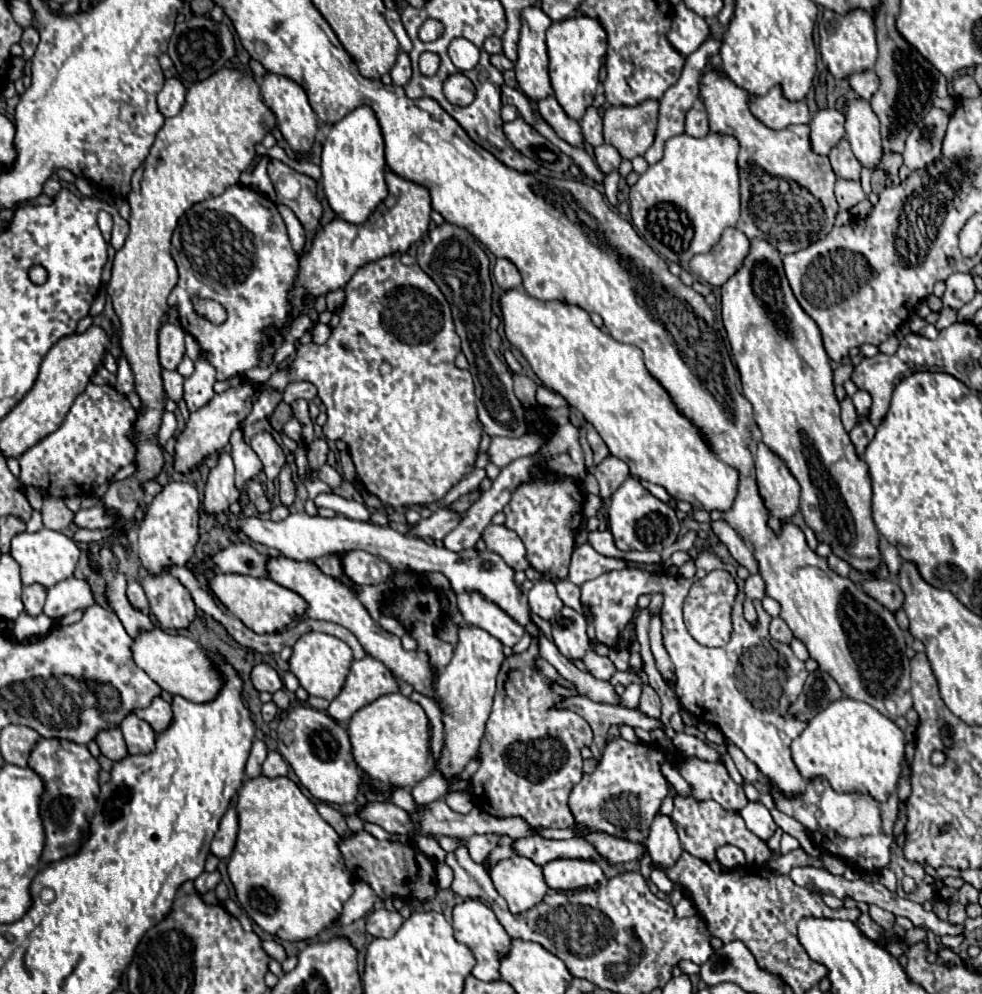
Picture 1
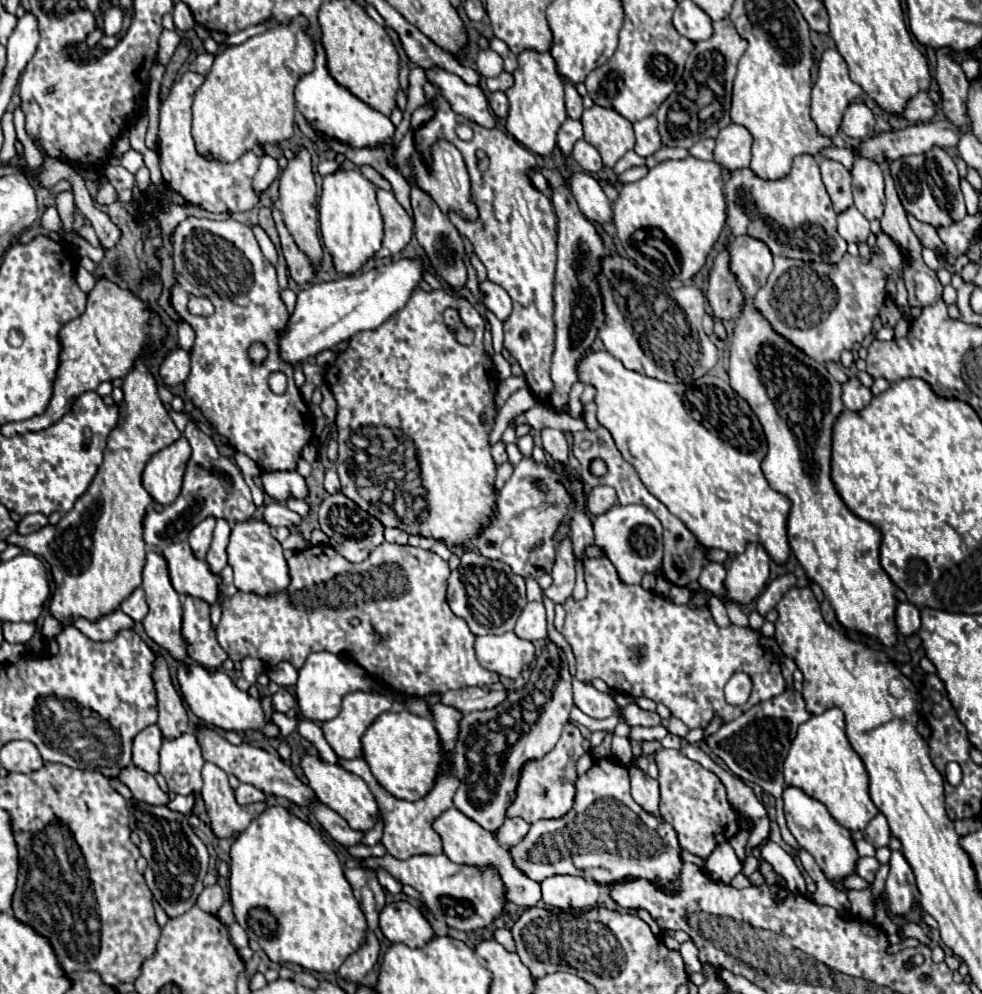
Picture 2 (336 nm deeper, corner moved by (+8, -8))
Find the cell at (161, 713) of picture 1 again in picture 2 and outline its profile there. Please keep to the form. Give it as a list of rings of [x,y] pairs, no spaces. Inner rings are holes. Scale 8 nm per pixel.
[[[183,733],[177,739],[163,739],[161,745],[161,775],[167,781],[169,791],[189,795],[201,789],[203,753],[193,733]]]

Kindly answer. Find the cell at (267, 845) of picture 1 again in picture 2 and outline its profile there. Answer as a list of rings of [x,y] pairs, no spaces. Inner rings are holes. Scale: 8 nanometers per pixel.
[[[267,805],[231,845],[229,897],[235,921],[255,939],[275,963],[295,963],[307,971],[335,973],[343,961],[357,951],[365,935],[365,917],[353,895],[335,851],[305,821],[285,807]]]

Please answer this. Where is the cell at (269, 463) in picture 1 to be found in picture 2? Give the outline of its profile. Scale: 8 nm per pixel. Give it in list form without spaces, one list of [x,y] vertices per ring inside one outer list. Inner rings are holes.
[[[265,471],[261,475],[263,491],[275,501],[287,501],[289,497],[303,499],[307,495],[307,483],[297,471]]]

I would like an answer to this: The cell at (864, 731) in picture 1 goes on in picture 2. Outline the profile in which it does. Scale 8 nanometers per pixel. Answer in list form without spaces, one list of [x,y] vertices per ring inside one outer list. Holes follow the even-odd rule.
[[[841,709],[811,715],[811,719],[799,727],[785,759],[783,773],[787,785],[795,785],[809,797],[821,801],[831,817],[849,831],[863,831],[879,813],[869,797],[869,777],[865,765],[845,735],[845,717]]]

